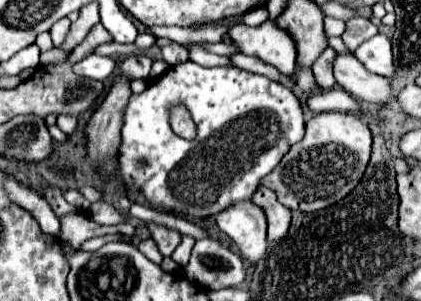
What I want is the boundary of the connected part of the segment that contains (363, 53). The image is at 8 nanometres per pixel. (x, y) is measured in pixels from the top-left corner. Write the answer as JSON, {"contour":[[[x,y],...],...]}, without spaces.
{"contour":[[[377,33],[369,41],[365,41],[357,51],[355,57],[367,67],[367,71],[375,75],[389,77],[393,75],[393,55],[391,55],[391,39],[383,33]]]}

